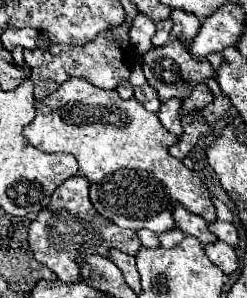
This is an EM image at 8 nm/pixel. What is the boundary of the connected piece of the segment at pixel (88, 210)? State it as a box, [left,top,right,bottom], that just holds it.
[29,176,141,282]

